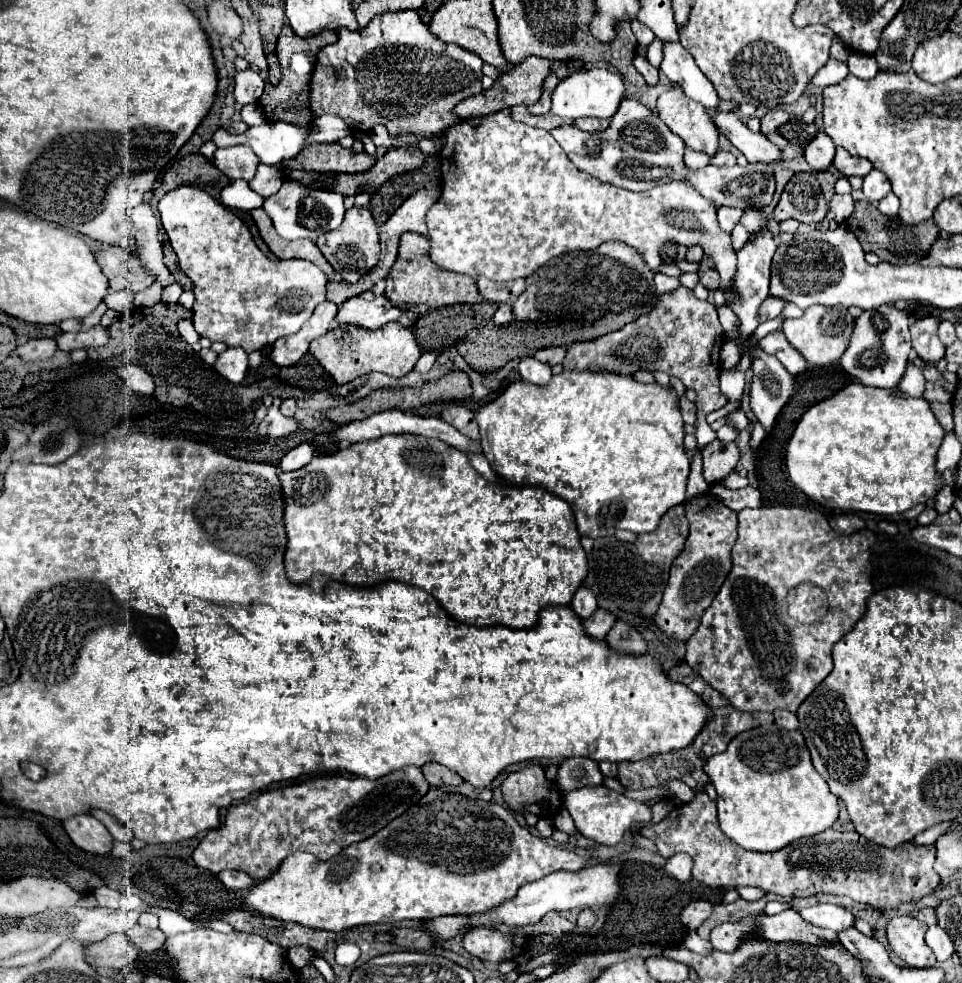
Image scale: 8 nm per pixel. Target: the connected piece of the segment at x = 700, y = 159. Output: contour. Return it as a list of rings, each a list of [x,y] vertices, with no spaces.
[[[686,148],[684,162],[686,162],[686,166],[690,166],[690,168],[700,168],[700,166],[706,166],[706,164],[710,162],[710,158],[708,158],[706,152],[696,152],[696,150]]]

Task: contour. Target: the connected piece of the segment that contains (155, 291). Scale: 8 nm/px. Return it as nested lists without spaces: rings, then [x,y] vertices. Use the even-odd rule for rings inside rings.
[[[154,282],[150,288],[146,288],[144,292],[136,294],[136,306],[156,306],[160,302],[160,294],[162,294],[162,286],[158,282]]]

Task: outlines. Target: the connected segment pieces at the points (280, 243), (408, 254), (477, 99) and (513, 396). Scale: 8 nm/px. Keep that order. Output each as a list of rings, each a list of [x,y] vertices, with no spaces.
[[[256,208],[250,212],[258,230],[260,230],[260,236],[262,240],[268,244],[268,248],[274,252],[274,256],[278,256],[280,260],[282,258],[304,258],[304,260],[310,260],[314,262],[316,266],[320,266],[320,270],[324,270],[324,274],[334,280],[336,272],[334,268],[326,262],[326,258],[322,256],[322,252],[318,250],[318,246],[312,242],[312,240],[284,240],[278,236],[278,232],[274,230],[272,226],[272,220],[270,216],[264,212],[264,208]]]
[[[406,232],[400,236],[398,258],[386,276],[386,290],[384,296],[402,312],[426,312],[432,308],[454,306],[454,304],[476,304],[478,302],[478,288],[476,282],[464,274],[452,274],[448,270],[436,268],[428,254],[428,238],[422,234]]]
[[[528,56],[524,62],[512,66],[510,70],[506,70],[496,82],[492,88],[484,90],[484,94],[478,94],[478,96],[470,96],[466,100],[462,100],[460,104],[454,106],[454,112],[466,120],[466,118],[476,118],[476,116],[486,116],[486,114],[492,114],[492,112],[498,112],[502,108],[512,108],[516,104],[536,104],[540,100],[540,94],[542,94],[542,82],[544,78],[550,74],[550,62],[546,58],[538,58],[538,56]]]
[[[564,370],[556,374],[548,386],[532,386],[530,382],[512,382],[504,394],[500,394],[494,402],[488,402],[477,410],[476,422],[480,426],[480,436],[482,436],[482,452],[488,458],[492,470],[498,474],[498,478],[506,484],[512,486],[538,486],[554,496],[562,498],[564,502],[570,504],[574,518],[576,518],[576,528],[580,536],[588,538],[604,538],[612,536],[616,530],[630,530],[636,534],[652,532],[660,518],[672,508],[678,506],[686,500],[686,480],[690,474],[690,460],[684,450],[684,422],[680,416],[680,408],[676,402],[676,392],[674,388],[662,388],[660,384],[640,384],[634,378],[624,378],[618,374],[608,374],[608,372],[592,372],[592,370]]]

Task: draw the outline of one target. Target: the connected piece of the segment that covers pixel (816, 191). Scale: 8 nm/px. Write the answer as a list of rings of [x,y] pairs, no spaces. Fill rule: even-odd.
[[[798,172],[786,184],[778,206],[774,208],[774,220],[782,222],[794,218],[802,224],[812,224],[824,220],[828,204],[822,196],[820,184],[814,172]]]

